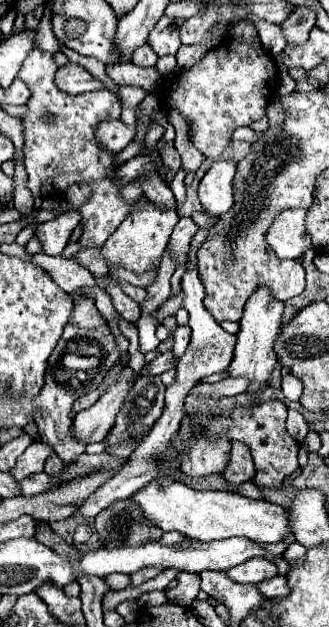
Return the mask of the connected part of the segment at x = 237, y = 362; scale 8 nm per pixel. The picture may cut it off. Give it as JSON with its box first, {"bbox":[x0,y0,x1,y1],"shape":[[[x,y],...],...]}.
{"bbox":[229,286,285,394],"shape":[[[259,286],[251,298],[245,304],[243,310],[243,318],[239,322],[239,332],[237,332],[237,346],[235,346],[235,358],[229,366],[229,372],[233,378],[237,376],[245,376],[251,380],[249,386],[249,394],[261,390],[263,386],[269,384],[271,378],[271,370],[277,364],[277,354],[273,350],[273,342],[277,340],[279,332],[281,332],[281,316],[285,310],[285,302],[277,300],[271,296],[271,292],[267,292],[267,286]]]}

